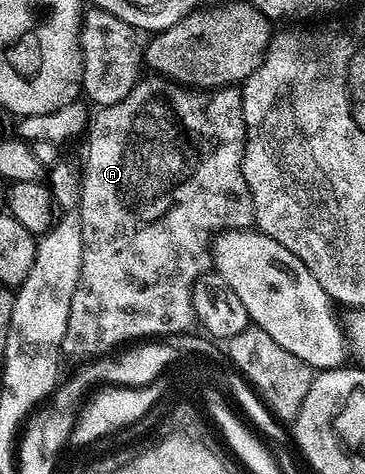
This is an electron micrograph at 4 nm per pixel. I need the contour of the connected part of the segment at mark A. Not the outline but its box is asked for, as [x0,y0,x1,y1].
[62,78,255,362]

